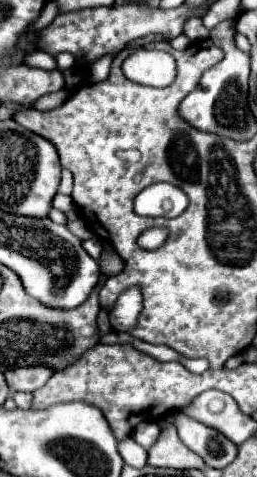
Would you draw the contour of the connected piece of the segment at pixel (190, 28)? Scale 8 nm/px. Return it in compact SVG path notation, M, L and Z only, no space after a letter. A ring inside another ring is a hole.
M190 17L190 19L186 19L186 23L184 23L182 29L184 29L182 33L184 33L190 41L208 37L208 29L202 25L202 19L200 19L200 17Z

